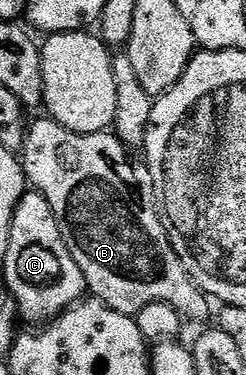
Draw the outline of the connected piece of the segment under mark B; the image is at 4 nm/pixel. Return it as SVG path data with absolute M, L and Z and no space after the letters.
M52 118L44 119L45 120L37 120L34 124L32 121L32 123L28 125L25 133L25 146L23 149L25 179L36 191L42 192L47 198L55 214L55 218L59 222L61 232L65 236L67 246L79 266L79 270L83 270L86 289L88 289L96 299L102 300L111 310L115 310L124 316L136 318L139 314L139 310L143 310L143 306L166 304L167 306L171 306L176 312L181 313L186 321L207 319L209 316L209 304L211 305L210 297L201 291L200 286L193 280L193 275L185 269L183 262L179 258L179 254L175 250L175 246L171 242L169 232L165 228L163 213L159 207L157 188L153 185L148 164L142 162L138 157L137 161L136 158L133 157L136 155L134 155L130 149L126 148L124 142L112 131L106 130L96 132L95 134L79 134L78 132L67 130L62 124L57 123L57 121Z

